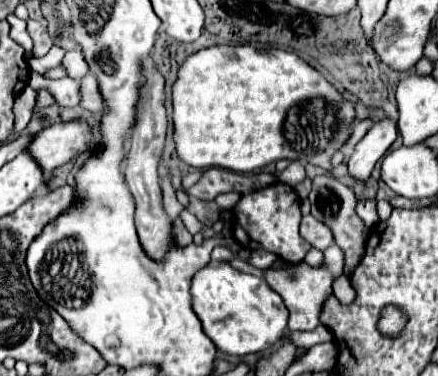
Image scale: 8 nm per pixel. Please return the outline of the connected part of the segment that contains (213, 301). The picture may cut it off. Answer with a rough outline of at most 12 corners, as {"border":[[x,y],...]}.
{"border":[[229,263],[193,277],[215,347],[259,353],[287,335],[287,307]]}

